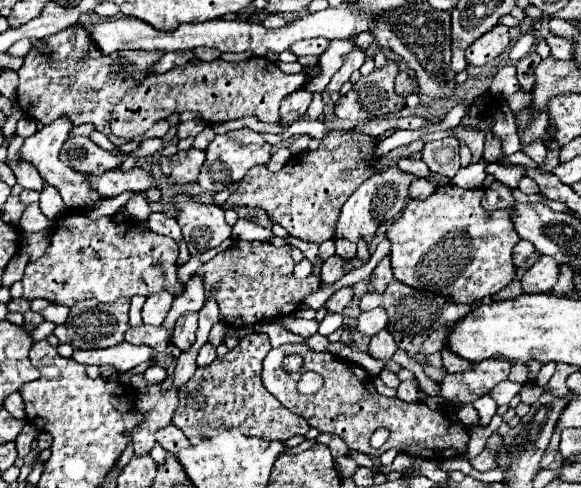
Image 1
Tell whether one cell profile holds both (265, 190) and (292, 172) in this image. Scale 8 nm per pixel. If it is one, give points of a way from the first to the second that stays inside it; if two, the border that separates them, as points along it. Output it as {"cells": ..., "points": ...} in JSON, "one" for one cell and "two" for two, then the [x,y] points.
{"cells":"one","points":[[288,181]]}

